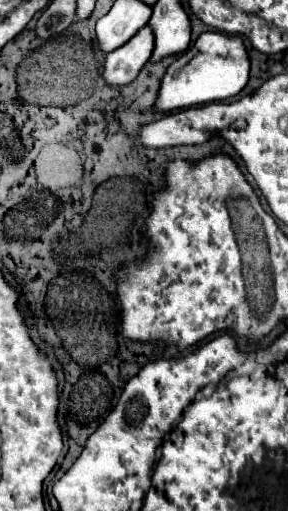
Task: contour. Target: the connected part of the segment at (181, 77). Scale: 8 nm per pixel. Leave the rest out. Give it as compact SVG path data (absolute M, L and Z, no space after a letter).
M217 31L201 33L199 39L181 53L169 67L159 87L159 95L153 103L155 113L169 113L175 109L187 109L193 105L225 101L235 97L249 79L249 57L245 53L243 41L239 37L231 37Z

